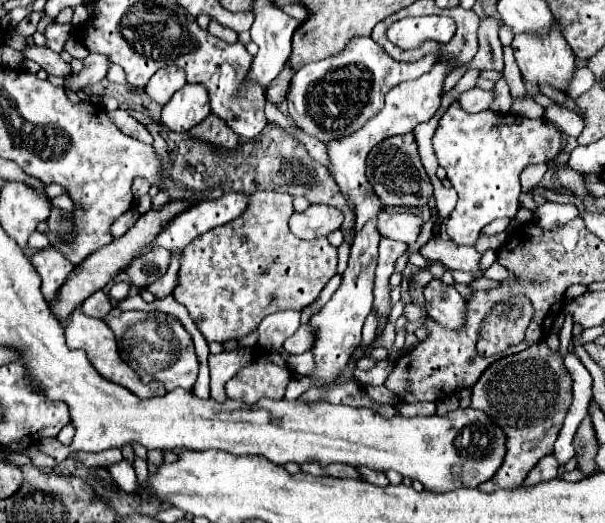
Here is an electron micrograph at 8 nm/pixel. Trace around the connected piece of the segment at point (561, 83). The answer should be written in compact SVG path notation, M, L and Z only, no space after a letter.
M557 23L553 25L553 31L549 31L549 35L533 35L533 37L515 35L511 47L515 51L515 61L517 61L517 67L525 81L535 83L535 85L549 85L555 91L567 93L569 79L573 77L573 71L577 69L577 65L575 65L575 55L571 51L571 47L565 43Z

